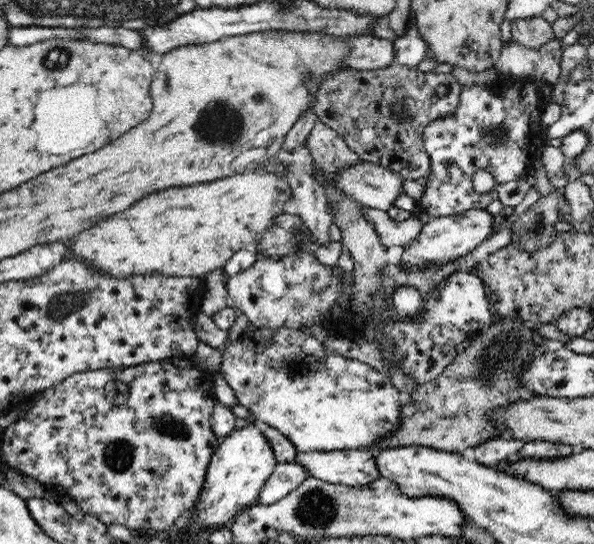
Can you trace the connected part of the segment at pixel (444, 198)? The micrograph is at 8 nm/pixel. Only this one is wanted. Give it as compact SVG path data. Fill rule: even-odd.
M502 76L497 89L488 85L472 83L470 86L460 86L458 106L448 116L434 119L423 132L423 145L430 157L430 173L422 180L424 194L420 198L419 209L430 218L456 216L468 210L484 210L490 202L498 199L496 190L480 194L474 190L472 178L476 172L486 170L492 174L496 185L510 181L518 181L526 177L534 169L538 147L541 143L540 114L546 106L546 93L549 92L547 82L539 78L513 78Z

